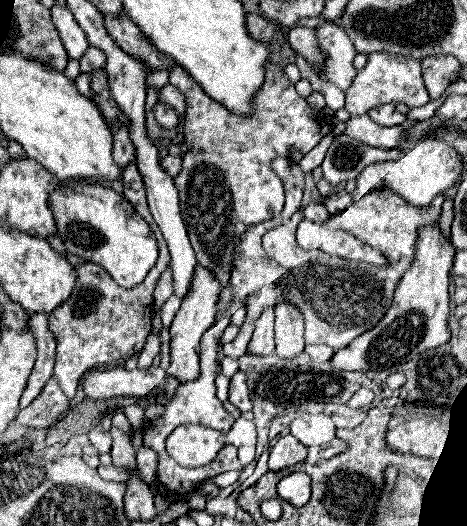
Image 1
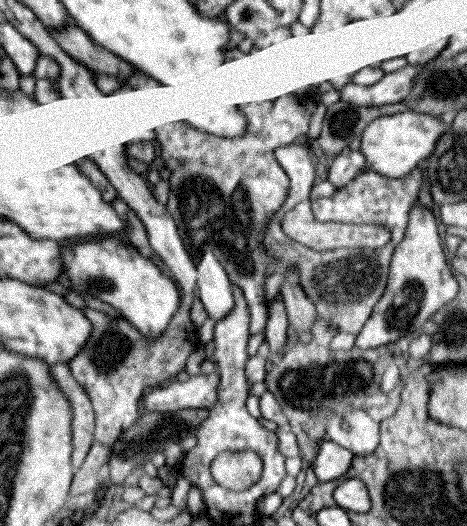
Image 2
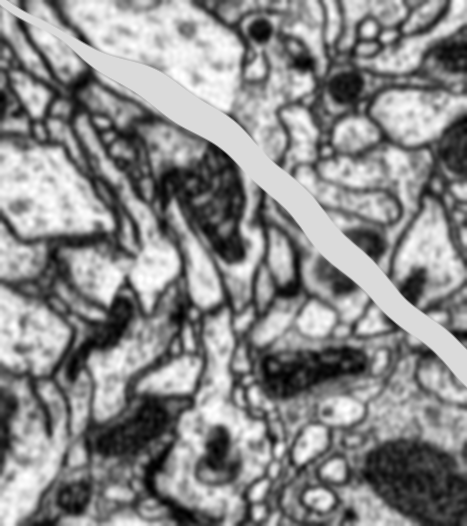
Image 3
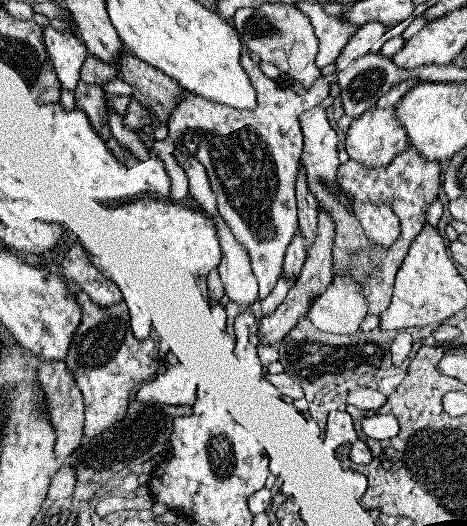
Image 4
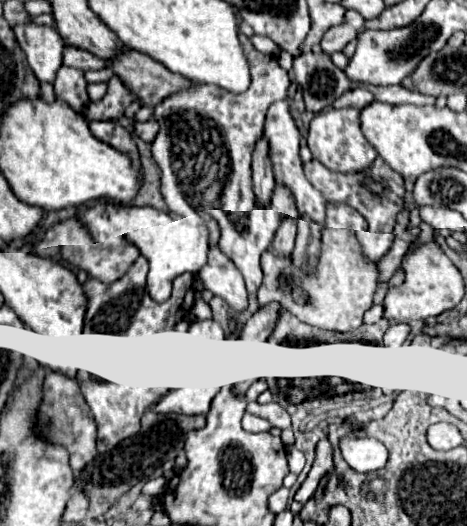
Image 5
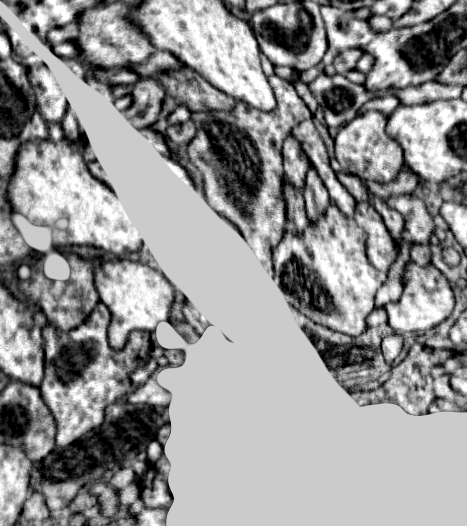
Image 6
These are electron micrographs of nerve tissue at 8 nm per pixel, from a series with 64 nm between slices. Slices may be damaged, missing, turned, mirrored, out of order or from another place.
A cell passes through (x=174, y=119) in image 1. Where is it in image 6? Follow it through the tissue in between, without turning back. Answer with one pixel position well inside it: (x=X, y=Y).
(x=150, y=98)

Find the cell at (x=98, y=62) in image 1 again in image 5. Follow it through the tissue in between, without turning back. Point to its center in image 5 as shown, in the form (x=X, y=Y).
(x=81, y=60)

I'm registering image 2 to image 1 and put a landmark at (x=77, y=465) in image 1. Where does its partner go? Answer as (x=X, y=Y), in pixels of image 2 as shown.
(x=130, y=513)

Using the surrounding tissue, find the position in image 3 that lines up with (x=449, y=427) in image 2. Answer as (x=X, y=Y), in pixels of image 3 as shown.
(x=432, y=405)

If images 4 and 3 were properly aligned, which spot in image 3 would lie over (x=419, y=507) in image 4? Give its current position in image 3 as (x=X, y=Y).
(x=388, y=523)

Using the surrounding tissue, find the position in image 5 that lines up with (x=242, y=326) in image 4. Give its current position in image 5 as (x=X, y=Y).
(x=230, y=321)

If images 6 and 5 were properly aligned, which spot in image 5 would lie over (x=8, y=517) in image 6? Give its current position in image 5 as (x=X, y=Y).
(x=44, y=525)

